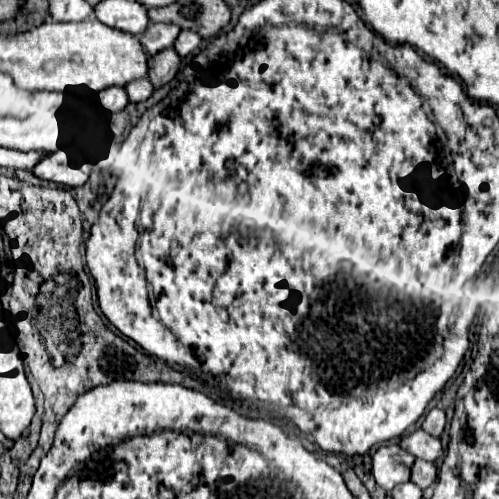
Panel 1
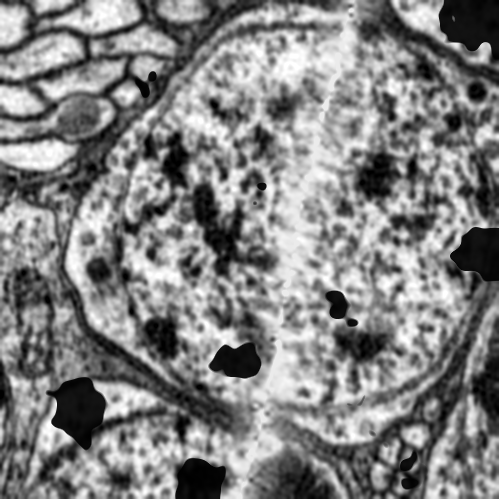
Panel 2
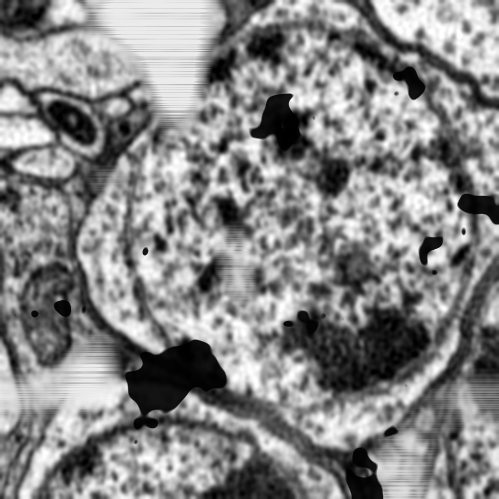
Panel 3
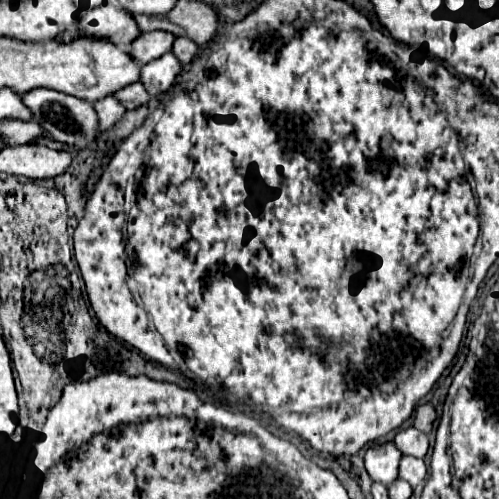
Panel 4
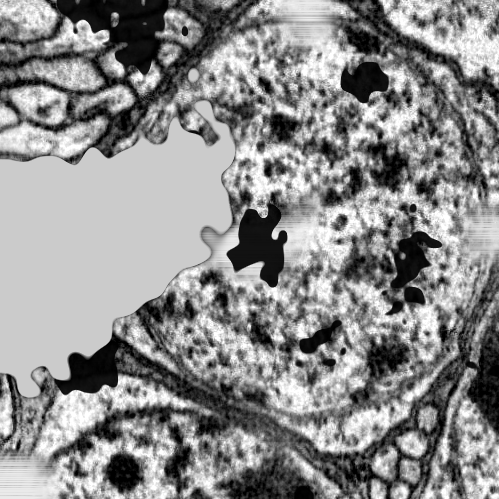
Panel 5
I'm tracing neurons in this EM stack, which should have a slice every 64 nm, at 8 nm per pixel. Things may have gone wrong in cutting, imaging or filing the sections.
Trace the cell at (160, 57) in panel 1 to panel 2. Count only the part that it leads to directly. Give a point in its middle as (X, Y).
(126, 95)

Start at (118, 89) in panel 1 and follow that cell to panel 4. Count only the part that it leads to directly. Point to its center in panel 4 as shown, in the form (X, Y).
(110, 111)

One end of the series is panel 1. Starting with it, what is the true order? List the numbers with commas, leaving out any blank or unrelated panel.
1, 3, 4, 5, 2

